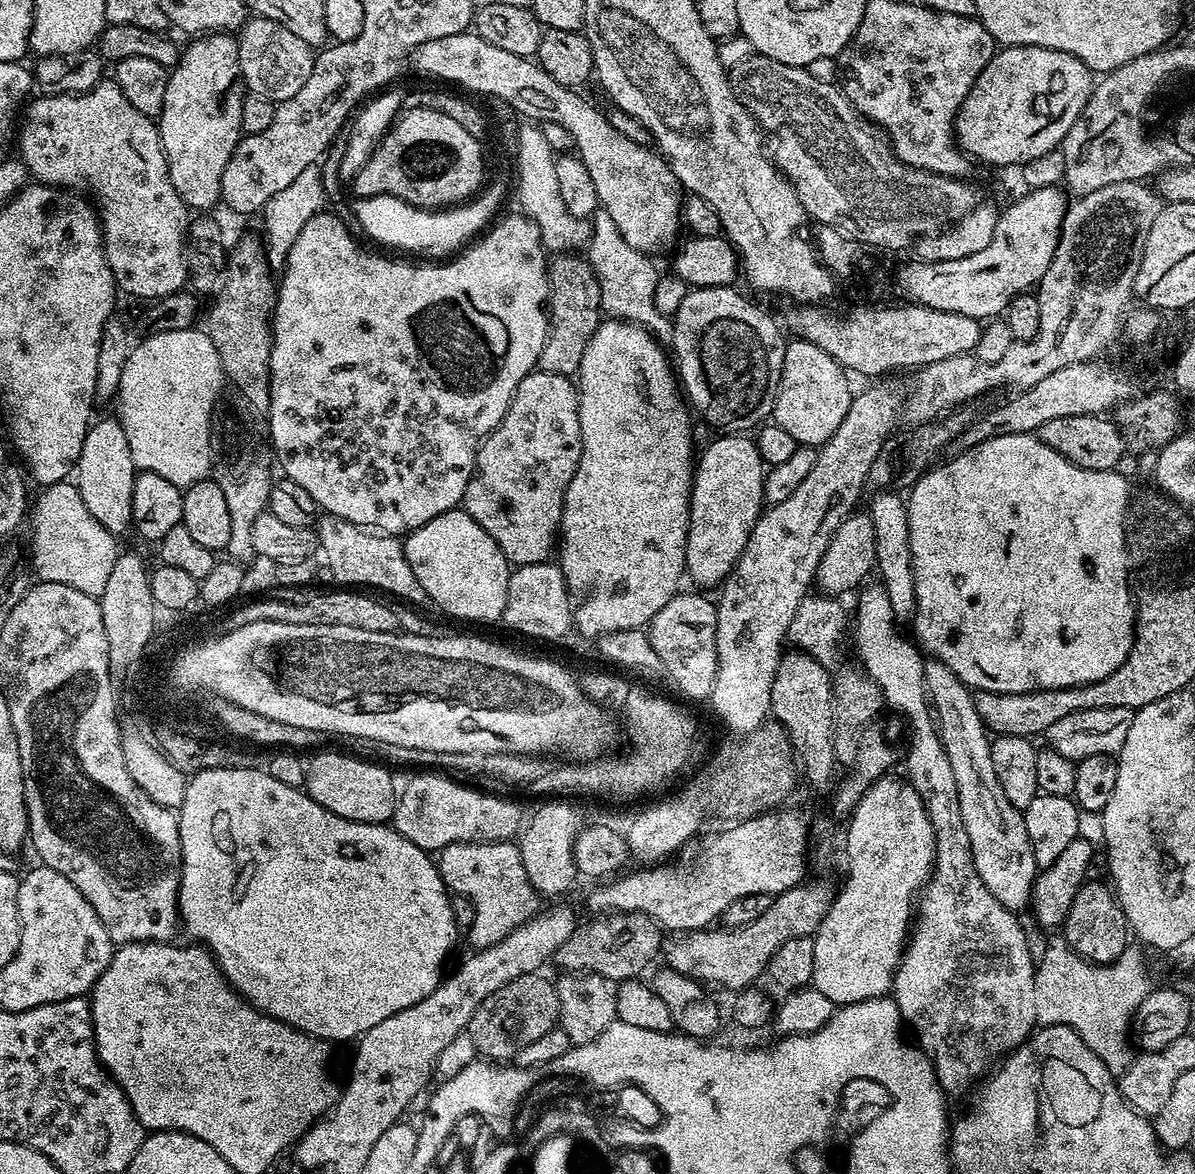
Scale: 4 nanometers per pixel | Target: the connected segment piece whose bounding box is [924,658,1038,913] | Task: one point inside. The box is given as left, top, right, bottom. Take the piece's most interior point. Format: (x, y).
(1000, 847)

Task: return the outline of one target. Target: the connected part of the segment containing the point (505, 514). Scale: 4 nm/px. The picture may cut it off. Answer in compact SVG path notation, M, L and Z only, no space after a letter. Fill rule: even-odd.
M533 370L529 376L522 378L522 382L518 382L518 386L512 395L510 406L506 410L504 417L501 418L500 424L484 439L483 444L476 451L476 468L473 470L470 482L466 486L462 501L462 507L464 511L470 514L470 518L474 518L474 522L478 522L478 526L482 526L482 530L486 530L486 534L490 534L490 538L494 538L494 542L498 542L498 546L502 550L504 557L508 559L509 565L542 564L551 557L548 556L551 552L553 555L554 549L558 544L560 519L564 509L564 495L570 486L570 478L574 478L574 474L578 470L578 462L581 458L582 434L580 433L580 419L578 418L577 385L569 377L562 374L550 374L549 372Z

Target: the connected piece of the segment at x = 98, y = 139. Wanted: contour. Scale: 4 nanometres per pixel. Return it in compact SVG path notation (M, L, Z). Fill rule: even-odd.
M108 78L75 96L40 94L34 100L27 105L22 116L24 129L18 132L18 159L27 175L33 181L53 188L83 190L89 197L96 196L94 204L104 236L106 262L114 274L117 289L123 295L125 292L143 302L153 302L181 291L190 280L188 263L184 260L190 209L182 202L178 190L174 190L174 182L170 182L168 159L157 121L142 114L142 110L134 110L134 106L126 102L126 94L122 94L117 84Z

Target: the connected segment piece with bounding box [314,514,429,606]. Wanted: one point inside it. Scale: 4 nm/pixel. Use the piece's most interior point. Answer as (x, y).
(357, 557)

